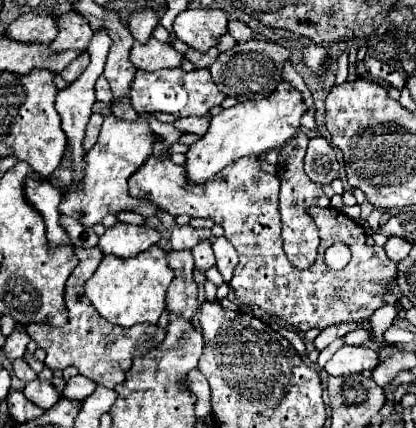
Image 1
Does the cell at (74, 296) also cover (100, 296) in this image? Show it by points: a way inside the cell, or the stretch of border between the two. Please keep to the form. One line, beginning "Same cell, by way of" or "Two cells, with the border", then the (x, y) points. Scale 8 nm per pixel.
Two cells, with the border (103, 257), (95, 273), (85, 282), (84, 291), (91, 304), (95, 306), (96, 311), (105, 320), (125, 328)

